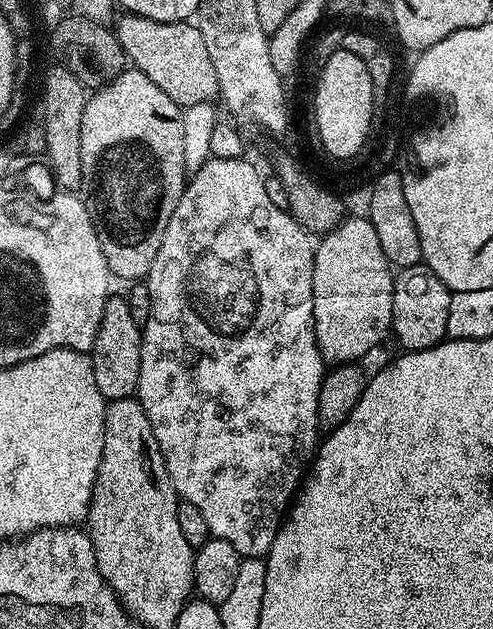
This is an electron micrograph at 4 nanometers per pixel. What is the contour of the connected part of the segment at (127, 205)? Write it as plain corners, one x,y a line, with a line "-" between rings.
134,68
124,69
123,73
115,77
115,81
98,90
91,96
85,107
85,116
81,116
81,201
87,207
87,217
91,219
97,240
101,244
101,252
105,252
107,267
116,279
124,278
127,284
136,280
146,279
149,268
153,268
153,260
157,256
157,248
161,248
161,236
165,236
165,228
169,228
169,220
177,208
177,204
183,195
185,177
188,175
184,159
184,125
182,124
183,111
149,76
145,76
140,70

